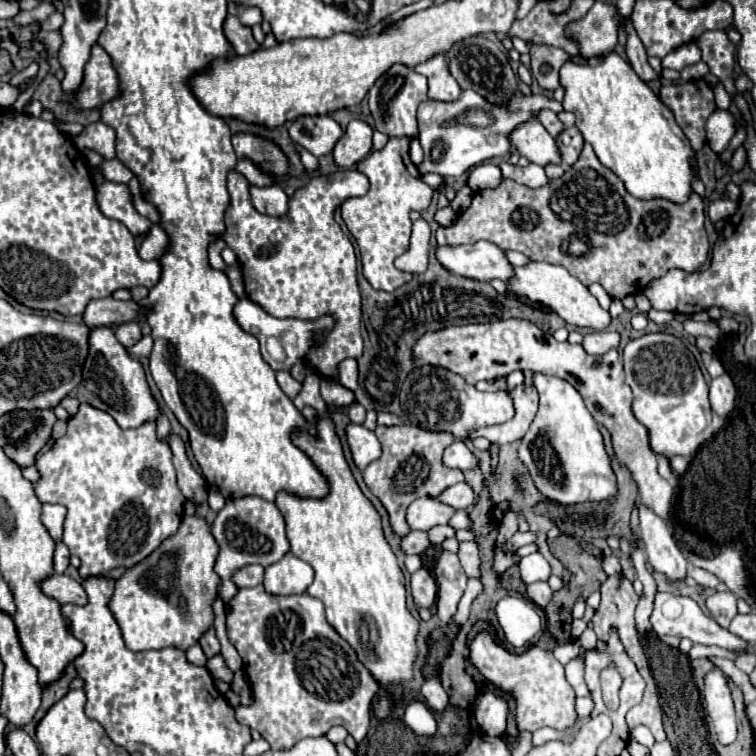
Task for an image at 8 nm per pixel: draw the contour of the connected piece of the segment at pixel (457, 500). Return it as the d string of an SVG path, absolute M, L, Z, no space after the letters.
M456 483L448 489L444 489L444 493L440 493L440 497L434 497L440 503L446 503L454 509L466 509L468 505L474 503L474 493L466 483Z

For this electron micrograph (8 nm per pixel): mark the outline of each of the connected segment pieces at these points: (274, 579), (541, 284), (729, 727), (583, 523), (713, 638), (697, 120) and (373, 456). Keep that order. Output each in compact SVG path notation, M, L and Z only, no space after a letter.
M288 553L264 569L264 589L272 595L304 593L312 583L312 577L314 569L306 561Z
M532 261L526 267L514 267L514 271L516 271L516 277L510 283L510 289L516 295L526 297L532 303L542 303L542 305L550 307L566 323L576 325L576 327L588 327L592 331L604 331L610 325L610 321L612 321L610 313L600 307L598 299L588 291L586 285L582 285L576 277L572 277L564 267L552 265L552 263L536 263L536 261Z
M712 671L706 675L704 699L708 703L710 717L714 721L720 743L724 745L732 743L736 739L736 713L734 713L730 689L720 671Z
M614 461L614 473L616 473L616 479L618 479L618 493L616 493L616 501L598 501L598 503L580 503L580 505L556 505L556 501L548 501L546 497L534 507L534 513L536 515L544 515L548 517L550 521L556 523L556 527L574 537L574 539L608 539L610 535L616 537L618 541L620 539L626 539L628 543L636 541L638 547L644 547L640 535L636 531L630 529L630 513L634 509L634 503L636 503L636 483L634 479L630 477L630 473L620 467L618 461Z
M658 591L656 601L654 601L654 611L650 617L652 629L658 635L674 635L674 637L688 637L694 643L704 643L704 645L716 645L722 649L728 649L736 655L744 655L748 643L740 637L736 637L734 633L730 633L728 629L720 627L716 621L712 621L708 615L702 613L702 609L698 607L698 603L694 603L690 597L680 597L680 595L672 595L672 593L662 593Z
M704 79L684 85L662 85L658 95L662 103L672 109L676 123L682 127L684 135L690 137L690 145L698 153L706 143L706 119L716 109L710 85Z
M350 423L346 427L346 435L348 435L348 445L354 457L354 463L360 471L364 471L372 461L376 461L382 453L380 449L380 441L376 439L374 431L366 429L364 425L356 425Z

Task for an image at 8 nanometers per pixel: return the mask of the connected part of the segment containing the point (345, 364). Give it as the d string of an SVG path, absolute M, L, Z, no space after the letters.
M344 359L338 365L338 381L340 385L344 385L346 389L354 391L358 385L358 365L356 359Z

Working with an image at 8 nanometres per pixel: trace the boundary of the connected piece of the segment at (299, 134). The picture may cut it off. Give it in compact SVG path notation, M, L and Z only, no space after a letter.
M330 115L298 117L290 125L290 137L294 139L294 143L320 157L334 149L336 141L342 137L342 129Z

